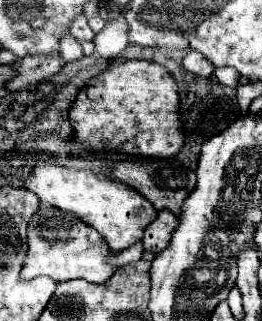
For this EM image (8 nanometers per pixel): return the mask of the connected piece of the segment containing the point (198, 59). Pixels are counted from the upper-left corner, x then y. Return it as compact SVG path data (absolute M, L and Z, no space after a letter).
M187 52L185 54L185 58L183 58L183 68L187 70L187 72L193 72L195 76L203 76L203 78L209 78L211 74L213 74L213 64L203 56L203 54L199 54L199 52Z

